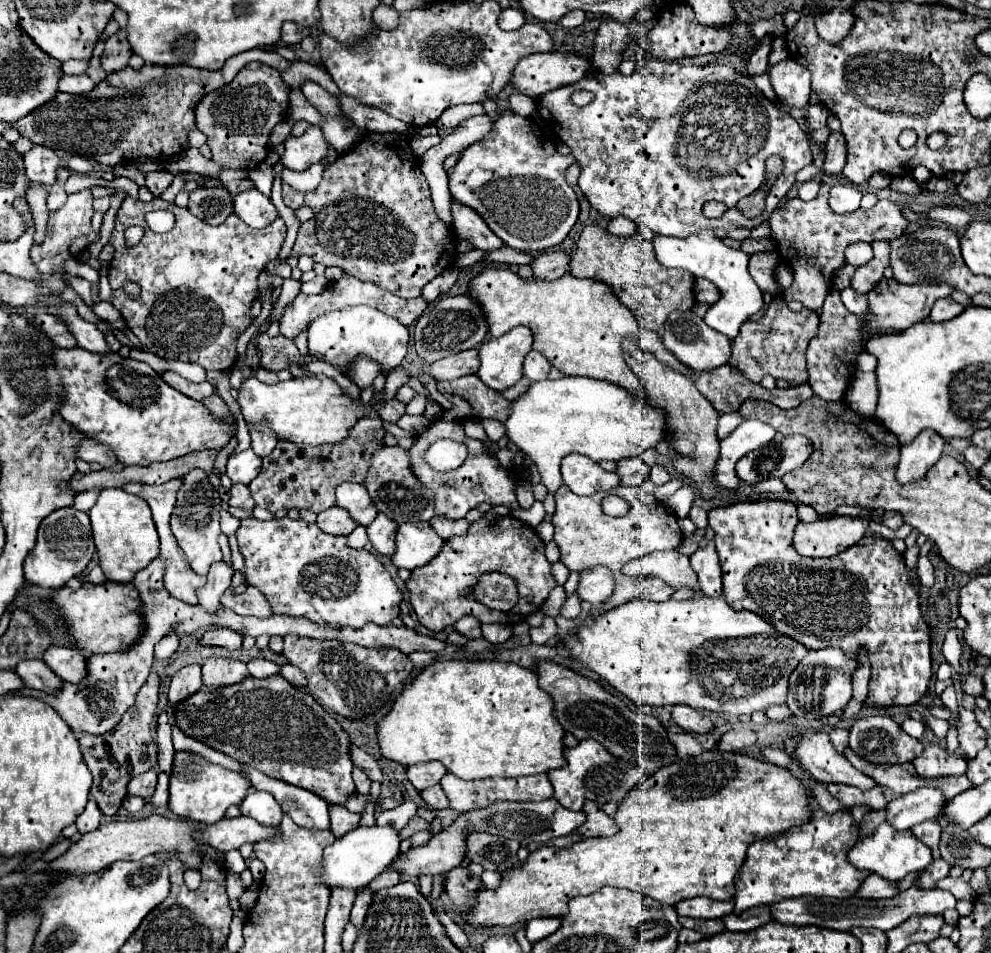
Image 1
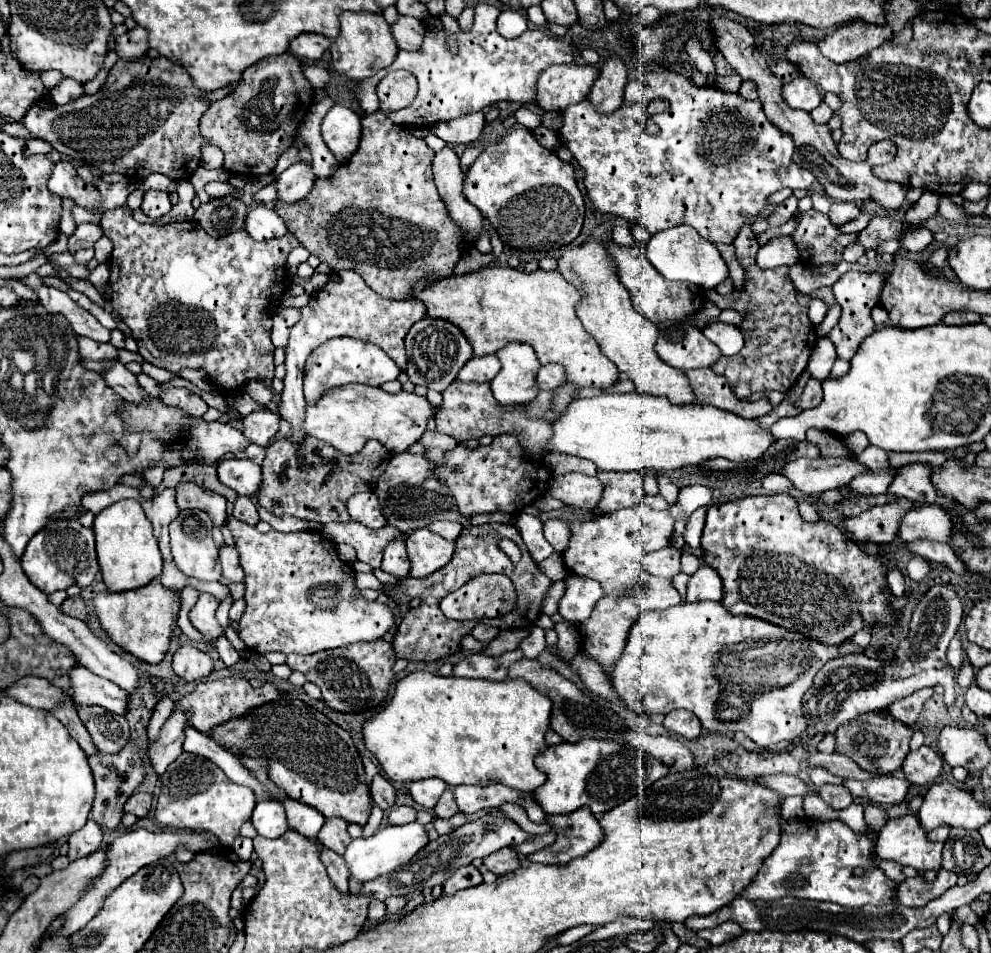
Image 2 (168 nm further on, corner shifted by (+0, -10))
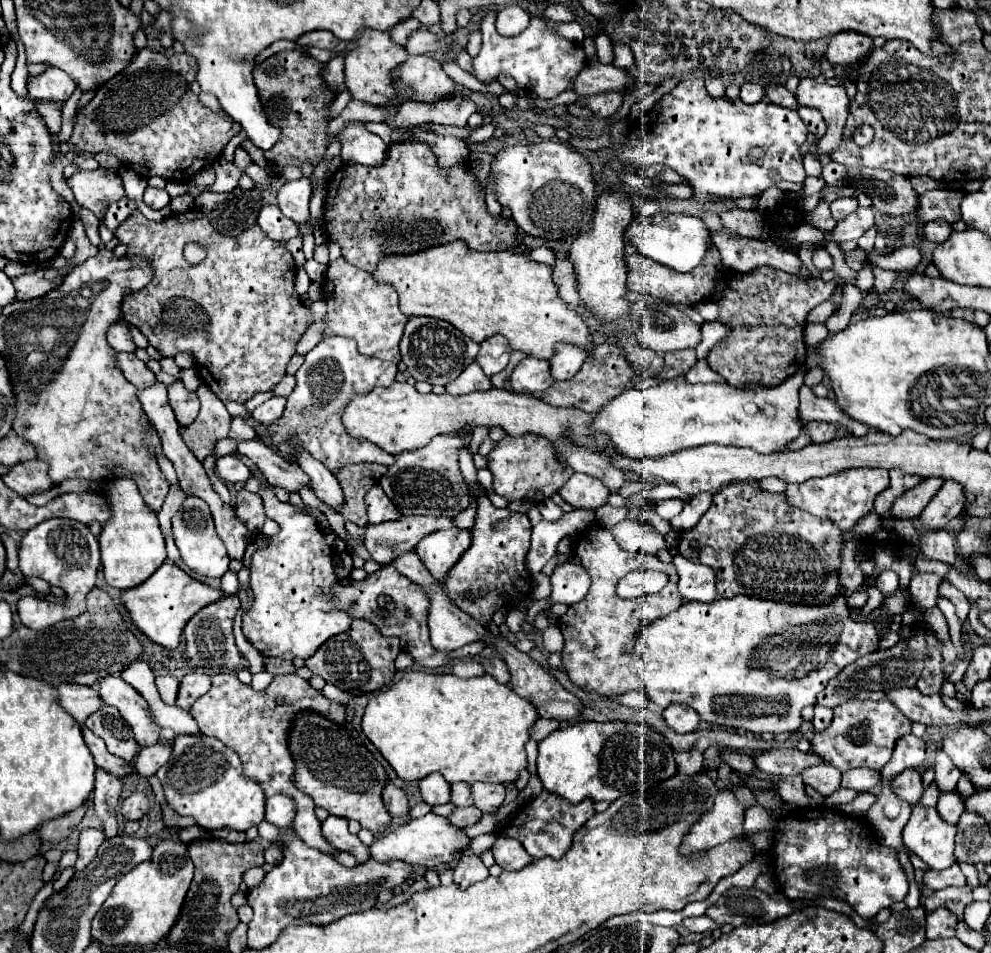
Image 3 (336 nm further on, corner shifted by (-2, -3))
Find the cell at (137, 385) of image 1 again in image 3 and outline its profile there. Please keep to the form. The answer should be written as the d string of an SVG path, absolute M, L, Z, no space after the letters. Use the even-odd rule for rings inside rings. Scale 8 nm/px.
M252 439L252 441L240 441L238 443L238 453L250 457L260 473L266 477L266 481L274 487L280 487L288 493L298 493L304 487L310 487L308 475L296 465L280 457L278 453L270 451L262 441Z

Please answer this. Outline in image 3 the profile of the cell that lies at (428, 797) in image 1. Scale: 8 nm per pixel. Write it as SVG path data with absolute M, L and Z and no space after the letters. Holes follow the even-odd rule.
M452 783L452 803L456 807L470 807L472 805L472 793L468 783Z

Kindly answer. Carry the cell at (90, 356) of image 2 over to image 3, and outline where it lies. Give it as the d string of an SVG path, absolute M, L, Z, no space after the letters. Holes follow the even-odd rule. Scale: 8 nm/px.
M116 353L116 361L124 373L124 377L134 383L138 389L140 387L152 387L152 383L156 381L156 375L146 367L144 361L140 361L136 355L124 355L124 353Z

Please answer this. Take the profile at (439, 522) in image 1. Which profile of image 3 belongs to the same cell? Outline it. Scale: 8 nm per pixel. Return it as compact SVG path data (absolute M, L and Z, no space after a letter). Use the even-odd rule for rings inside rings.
M408 515L398 521L386 521L380 525L366 527L366 549L374 557L376 563L388 565L396 555L404 555L404 551L414 551L420 539L426 535L450 529L454 523L448 517L418 517Z

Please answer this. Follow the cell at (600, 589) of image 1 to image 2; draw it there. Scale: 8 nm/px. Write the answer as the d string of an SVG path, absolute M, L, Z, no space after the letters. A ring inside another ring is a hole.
M566 576L566 594L560 600L560 614L574 622L582 624L590 618L596 602L602 598L602 588L596 580L588 580L582 576Z

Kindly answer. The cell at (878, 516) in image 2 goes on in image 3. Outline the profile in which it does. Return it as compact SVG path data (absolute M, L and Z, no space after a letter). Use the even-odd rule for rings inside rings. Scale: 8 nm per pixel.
M922 479L920 485L916 485L912 491L904 491L892 507L894 519L910 519L920 515L920 511L930 503L930 499L940 491L944 479Z

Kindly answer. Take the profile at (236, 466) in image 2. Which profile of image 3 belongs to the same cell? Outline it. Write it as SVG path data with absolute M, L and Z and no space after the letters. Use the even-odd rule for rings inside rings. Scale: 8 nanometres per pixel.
M226 455L220 457L216 461L216 471L220 475L220 479L224 479L226 483L246 483L246 479L250 477L250 469L234 455Z

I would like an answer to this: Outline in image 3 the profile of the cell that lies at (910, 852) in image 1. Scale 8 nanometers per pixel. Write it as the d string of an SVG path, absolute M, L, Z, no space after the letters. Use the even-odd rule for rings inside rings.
M916 805L912 809L912 817L906 823L904 845L916 853L930 869L946 869L956 863L954 857L954 837L956 825L944 823L934 807Z

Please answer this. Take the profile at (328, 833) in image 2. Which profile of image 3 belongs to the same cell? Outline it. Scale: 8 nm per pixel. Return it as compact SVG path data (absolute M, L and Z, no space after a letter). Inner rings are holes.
M330 815L326 821L322 821L322 835L324 835L324 839L328 839L328 843L332 843L336 849L352 853L352 855L358 859L360 865L370 859L368 847L362 845L356 835L350 835L350 833L348 833L348 821L346 821L346 819Z

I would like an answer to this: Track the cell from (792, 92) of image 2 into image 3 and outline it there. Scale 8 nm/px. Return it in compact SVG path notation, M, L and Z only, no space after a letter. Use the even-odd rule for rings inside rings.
M800 79L798 85L798 101L802 105L814 107L822 113L828 131L819 140L819 152L831 156L842 141L842 129L848 117L848 95L842 85L832 87L828 83L816 79Z

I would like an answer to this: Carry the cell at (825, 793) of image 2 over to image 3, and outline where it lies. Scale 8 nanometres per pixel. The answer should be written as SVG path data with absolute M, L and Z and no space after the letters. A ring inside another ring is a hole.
M826 763L808 767L800 775L802 775L804 785L810 785L810 787L818 789L826 797L832 795L840 787L840 771L832 765L826 765Z

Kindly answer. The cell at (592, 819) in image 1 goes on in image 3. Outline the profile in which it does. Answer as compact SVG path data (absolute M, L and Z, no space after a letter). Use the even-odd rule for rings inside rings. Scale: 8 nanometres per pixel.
M542 791L538 797L534 797L530 803L526 803L508 825L500 829L500 837L514 837L518 839L524 849L534 857L552 857L560 859L570 847L574 833L594 815L594 801L584 799L580 803L568 803L566 799L560 799L558 795L552 795L550 791Z

